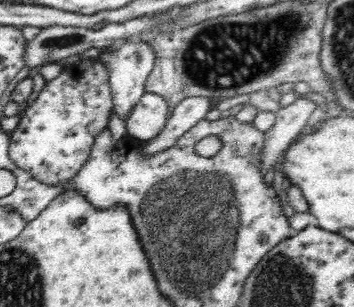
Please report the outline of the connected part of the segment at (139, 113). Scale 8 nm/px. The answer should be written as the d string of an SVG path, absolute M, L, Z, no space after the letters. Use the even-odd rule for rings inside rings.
M145 93L125 119L128 135L141 142L156 137L162 131L169 113L168 104L162 96Z

